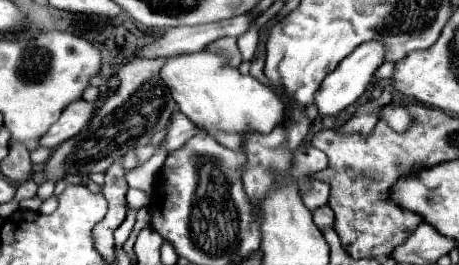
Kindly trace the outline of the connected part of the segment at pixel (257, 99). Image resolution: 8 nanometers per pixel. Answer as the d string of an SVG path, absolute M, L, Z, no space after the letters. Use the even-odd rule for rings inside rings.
M209 50L195 52L195 54L179 54L179 56L165 58L165 64L161 66L159 74L161 80L167 84L167 88L171 90L171 98L177 102L179 110L187 118L191 118L197 126L203 126L207 132L215 132L215 130L237 132L237 134L243 134L245 130L257 130L261 134L271 132L277 124L285 120L285 104L275 96L271 88L261 84L251 74L241 74L237 68L231 68L227 62L229 62L227 56L213 54Z

